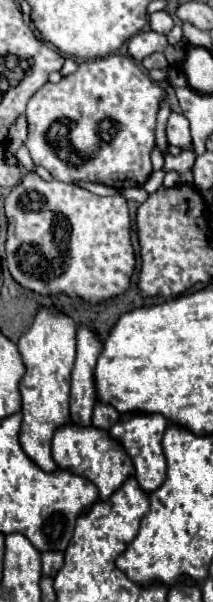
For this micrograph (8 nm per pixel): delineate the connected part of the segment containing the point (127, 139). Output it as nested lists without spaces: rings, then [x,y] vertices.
[[[111,54],[79,64],[77,72],[61,78],[61,82],[47,82],[37,90],[27,104],[29,138],[25,146],[37,166],[43,166],[59,182],[99,182],[117,190],[143,186],[151,176],[149,154],[155,146],[155,118],[161,102],[167,98],[165,88],[155,84],[131,58]]]

